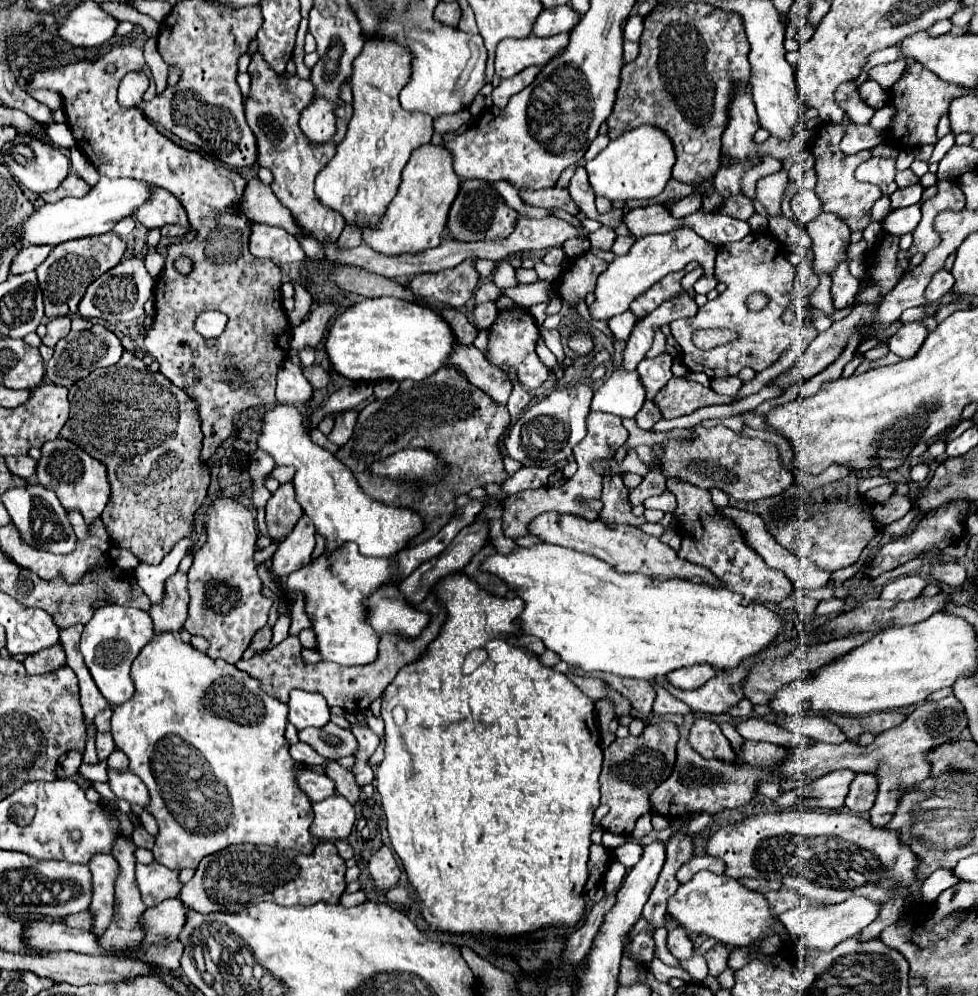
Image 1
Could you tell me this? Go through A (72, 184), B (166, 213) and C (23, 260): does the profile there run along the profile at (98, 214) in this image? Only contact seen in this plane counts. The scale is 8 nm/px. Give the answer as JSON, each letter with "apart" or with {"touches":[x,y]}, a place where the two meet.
{"A":{"touches":[71,196]},"B":{"touches":[147,201]},"C":{"touches":[37,244]}}

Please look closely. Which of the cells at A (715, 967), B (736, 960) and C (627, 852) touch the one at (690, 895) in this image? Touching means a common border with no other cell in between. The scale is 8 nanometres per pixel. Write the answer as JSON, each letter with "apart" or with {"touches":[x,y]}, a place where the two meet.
{"A":{"touches":[725,944]},"B":{"touches":[742,946]},"C":"apart"}

